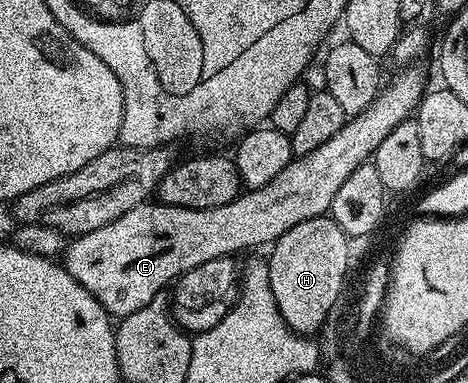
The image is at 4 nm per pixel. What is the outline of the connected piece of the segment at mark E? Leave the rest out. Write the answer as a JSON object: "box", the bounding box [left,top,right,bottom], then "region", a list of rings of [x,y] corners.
{"box":[65,67,425,319],"region":[[[407,67],[404,73],[399,73],[395,81],[386,82],[385,88],[375,98],[374,103],[367,108],[364,113],[354,114],[346,125],[333,135],[333,139],[328,139],[326,143],[321,143],[317,151],[298,154],[265,187],[247,189],[240,192],[238,197],[234,197],[225,207],[209,207],[208,209],[190,209],[189,207],[173,207],[162,203],[144,203],[133,207],[133,211],[125,211],[121,219],[113,219],[113,223],[105,223],[105,227],[97,227],[97,231],[83,233],[80,237],[74,238],[65,249],[65,268],[105,311],[111,314],[112,318],[122,319],[133,315],[133,311],[141,311],[151,301],[160,296],[163,288],[178,281],[181,275],[193,271],[201,263],[209,263],[218,257],[229,257],[239,255],[242,249],[251,249],[254,245],[270,246],[278,237],[285,235],[289,227],[297,227],[297,223],[305,223],[305,219],[322,217],[328,212],[333,203],[333,195],[337,195],[341,183],[357,171],[357,167],[364,164],[374,154],[375,149],[397,127],[397,123],[408,120],[419,107],[425,86],[423,86],[423,73],[419,69]]]}

